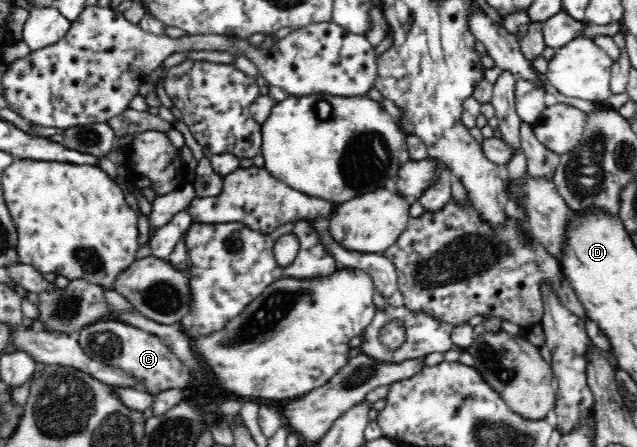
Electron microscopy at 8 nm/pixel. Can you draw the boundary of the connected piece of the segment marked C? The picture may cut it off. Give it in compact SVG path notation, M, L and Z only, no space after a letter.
M116 320L98 321L84 326L79 335L79 345L89 358L142 381L152 396L170 388L183 389L190 382L189 369L170 351L170 347L164 345L156 334L146 333L136 326Z

